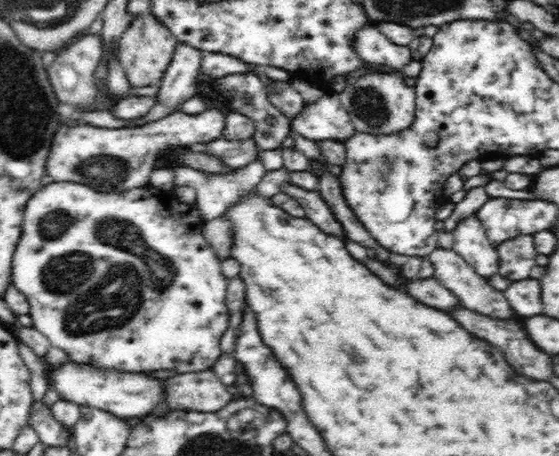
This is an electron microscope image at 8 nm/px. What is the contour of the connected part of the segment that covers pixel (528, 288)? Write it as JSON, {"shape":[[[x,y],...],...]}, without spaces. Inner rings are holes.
{"shape":[[[528,278],[513,282],[504,291],[504,296],[517,317],[543,314],[540,285],[539,280]]]}

